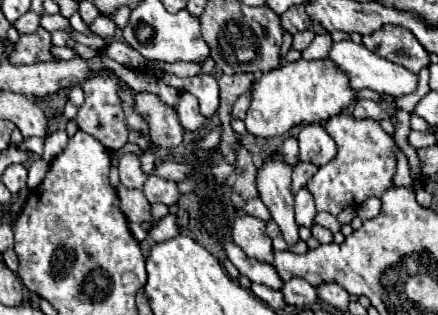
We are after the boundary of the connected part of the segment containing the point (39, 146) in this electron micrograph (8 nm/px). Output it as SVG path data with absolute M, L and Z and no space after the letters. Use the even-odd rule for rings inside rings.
M24 138L19 145L20 150L31 150L38 155L43 154L44 141L40 138Z

